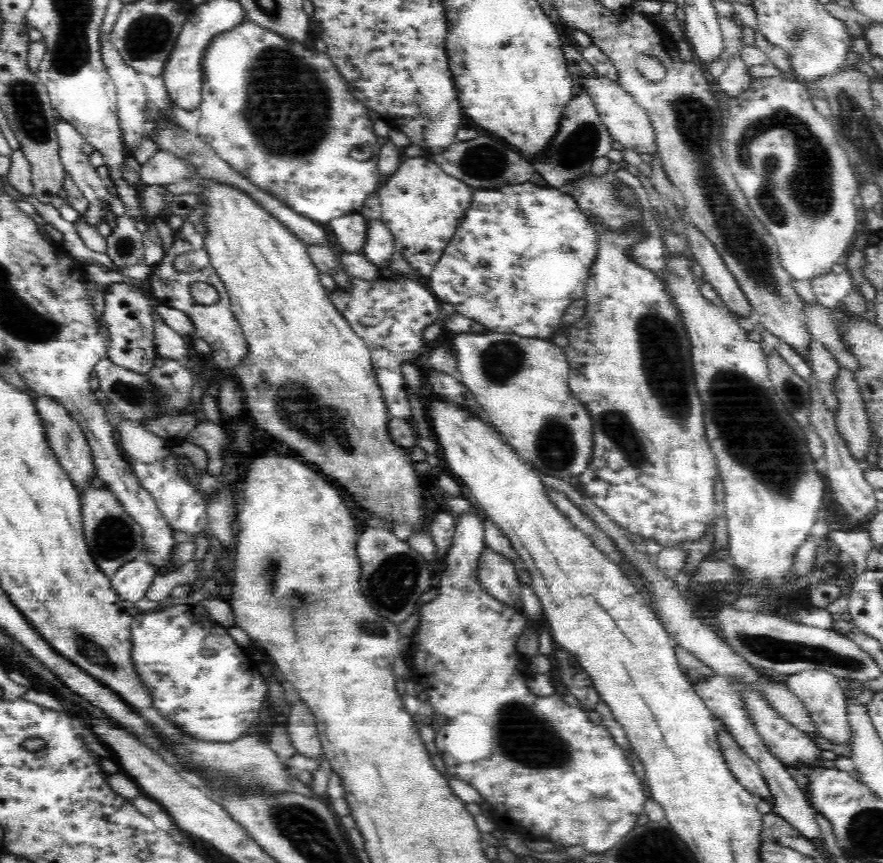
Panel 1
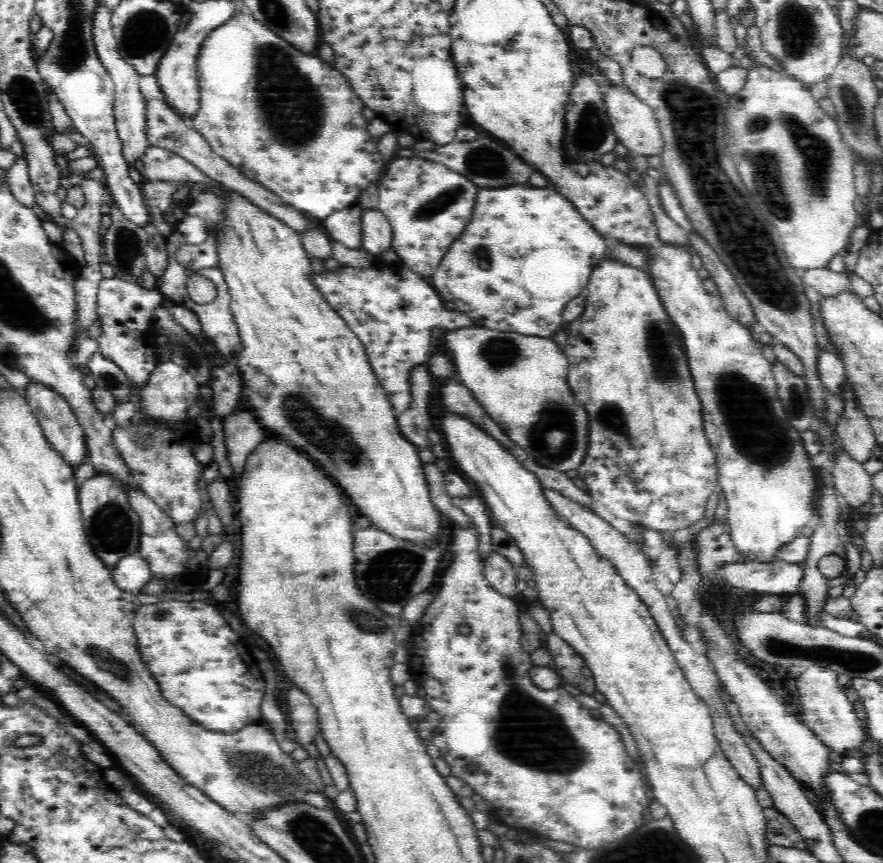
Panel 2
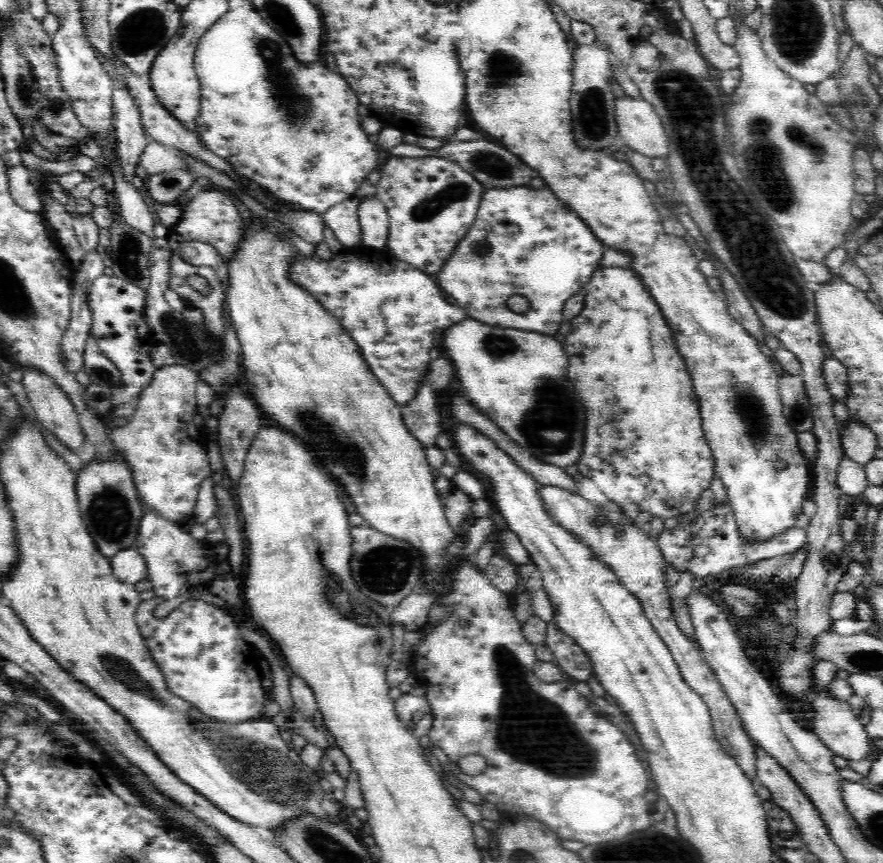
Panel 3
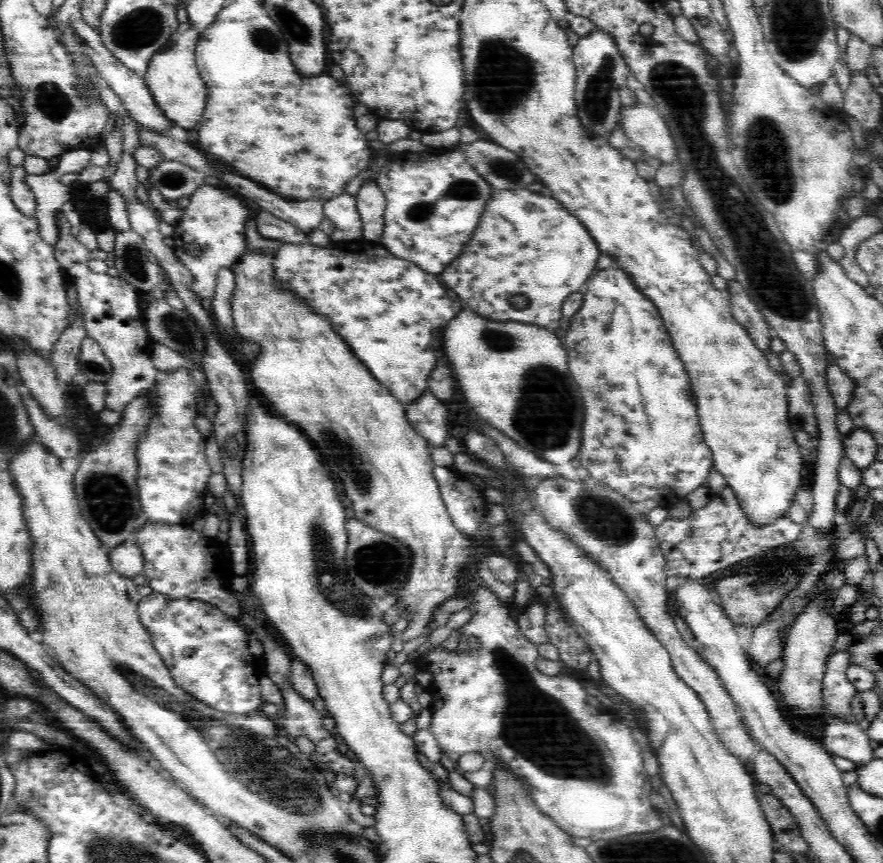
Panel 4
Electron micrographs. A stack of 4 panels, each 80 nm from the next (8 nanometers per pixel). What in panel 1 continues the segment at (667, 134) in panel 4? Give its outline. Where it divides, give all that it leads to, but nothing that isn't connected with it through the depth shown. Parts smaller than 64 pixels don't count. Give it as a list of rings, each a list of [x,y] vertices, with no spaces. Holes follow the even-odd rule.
[[[598,74],[594,77],[587,76],[581,79],[576,76],[574,81],[580,88],[587,88],[587,91],[591,92],[591,99],[594,100],[595,109],[599,112],[599,116],[602,116],[604,126],[611,133],[613,140],[618,140],[622,144],[623,149],[629,148],[639,154],[657,152],[655,128],[652,126],[650,116],[647,115],[647,109],[642,108],[636,99],[628,94],[617,81]]]

